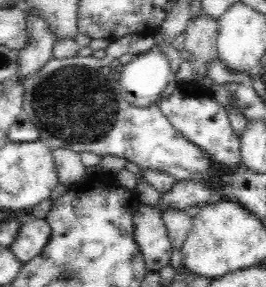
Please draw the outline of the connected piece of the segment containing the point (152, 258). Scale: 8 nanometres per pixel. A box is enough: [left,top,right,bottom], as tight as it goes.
[133,204,174,271]

